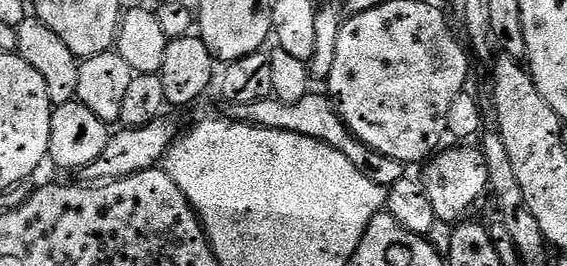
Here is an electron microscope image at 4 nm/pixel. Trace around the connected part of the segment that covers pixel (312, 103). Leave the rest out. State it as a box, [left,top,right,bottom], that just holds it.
[229,93,395,187]

